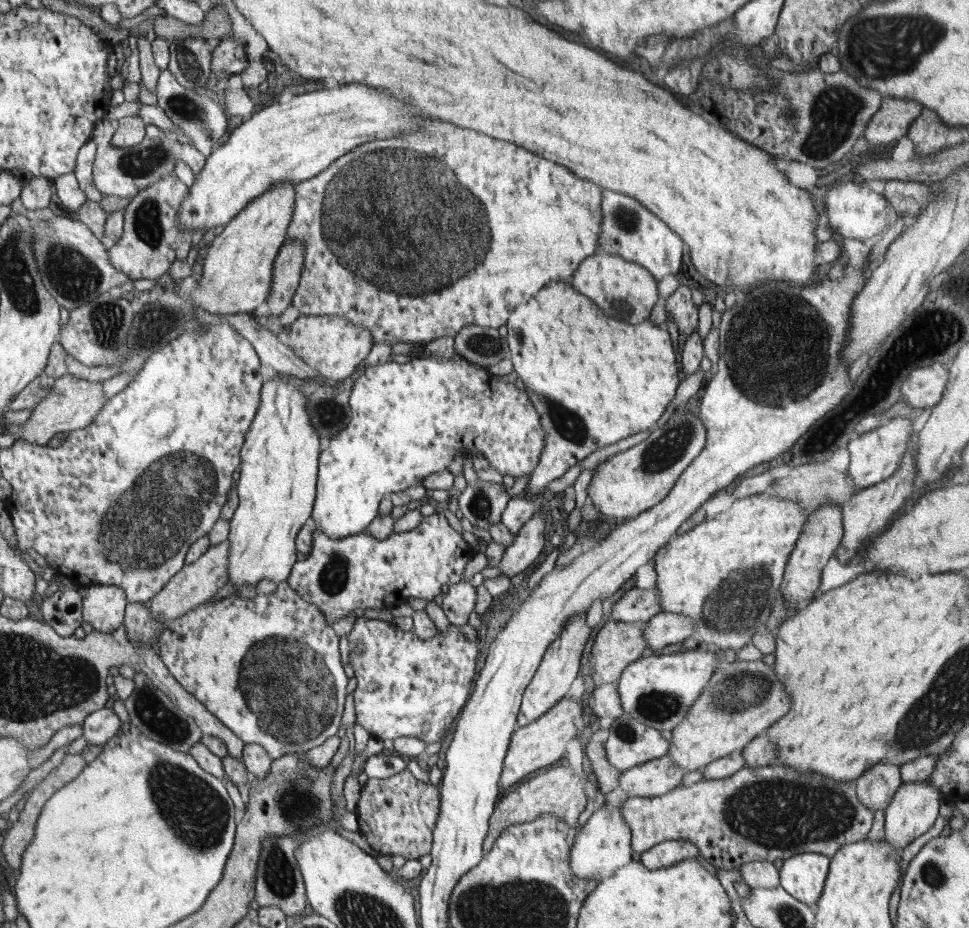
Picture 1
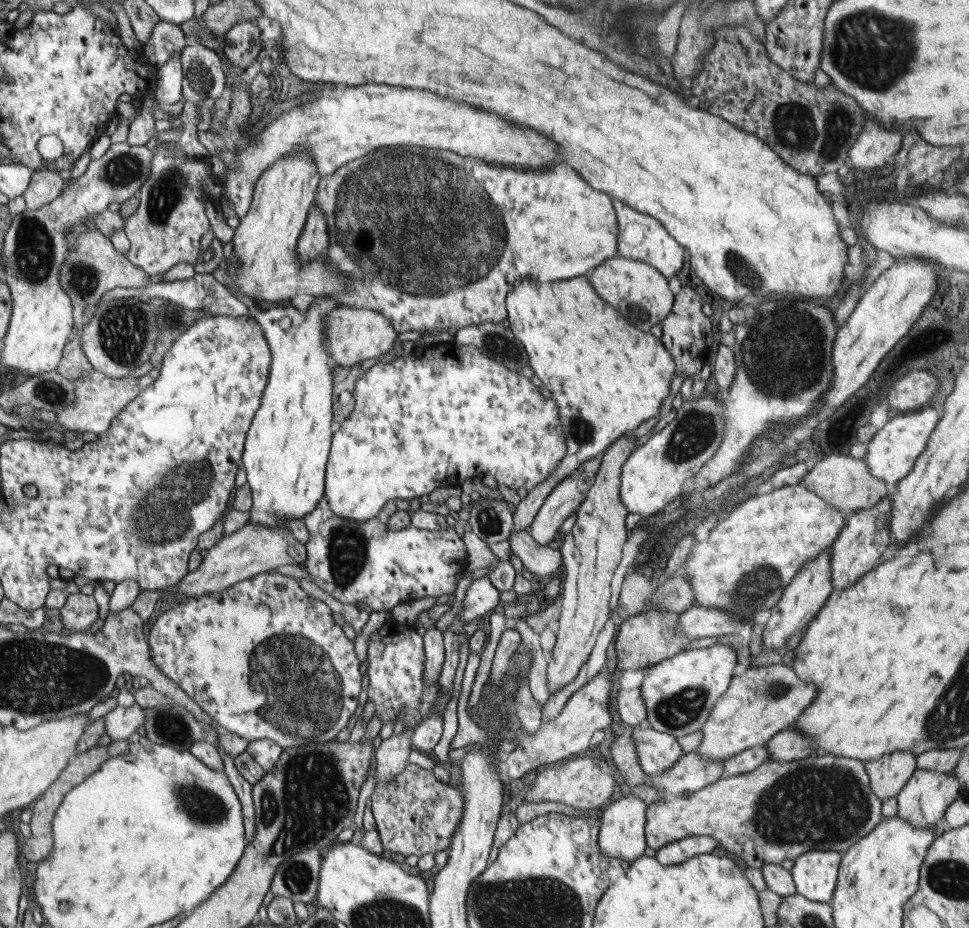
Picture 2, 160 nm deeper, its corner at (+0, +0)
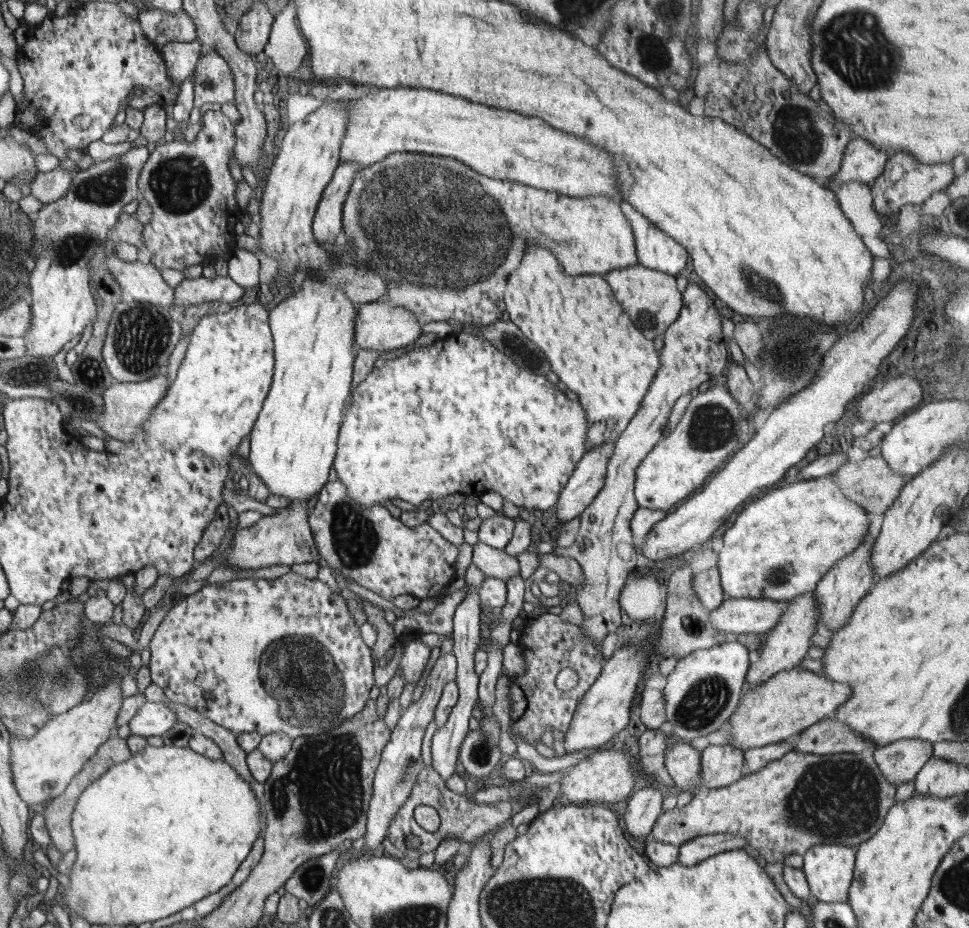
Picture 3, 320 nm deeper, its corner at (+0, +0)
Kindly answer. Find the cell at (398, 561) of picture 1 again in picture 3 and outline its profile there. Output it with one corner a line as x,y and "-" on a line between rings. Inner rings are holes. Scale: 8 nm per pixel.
340,479
326,484
318,496
314,510
309,514
309,526
316,538
317,548
320,550
321,558
328,562
331,572
340,574
345,581
362,585
368,590
380,596
383,603
391,605
395,597
402,594
412,594
418,598
439,598
440,593
455,578
456,570
454,564
458,560
458,548
445,540
434,528
425,523
424,525
409,528
402,524
381,504
372,508
358,506
346,492
346,486

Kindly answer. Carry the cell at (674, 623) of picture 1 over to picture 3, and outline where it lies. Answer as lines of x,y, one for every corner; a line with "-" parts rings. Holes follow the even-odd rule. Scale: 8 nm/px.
750,598
725,599
724,603
711,611
713,627
721,633
766,635
778,624
788,601
754,600

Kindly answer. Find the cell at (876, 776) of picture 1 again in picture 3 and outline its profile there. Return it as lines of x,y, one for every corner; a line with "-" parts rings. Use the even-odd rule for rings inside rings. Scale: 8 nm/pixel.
898,740
874,749
881,773
891,785
913,780
933,756
933,744
924,740

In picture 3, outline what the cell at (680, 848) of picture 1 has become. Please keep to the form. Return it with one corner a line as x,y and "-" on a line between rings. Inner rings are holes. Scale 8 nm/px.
718,833
706,836
697,836
680,847
678,864
696,865
711,856
730,850
738,850
747,845
747,840
741,836

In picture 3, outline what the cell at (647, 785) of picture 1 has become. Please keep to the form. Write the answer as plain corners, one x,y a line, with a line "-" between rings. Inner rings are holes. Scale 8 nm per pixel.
709,745
701,752
701,784
698,788
720,788
744,775
744,751
732,745

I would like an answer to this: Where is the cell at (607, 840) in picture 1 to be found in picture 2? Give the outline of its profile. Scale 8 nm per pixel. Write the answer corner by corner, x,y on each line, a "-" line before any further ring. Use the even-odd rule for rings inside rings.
628,795
603,811
598,841
603,855
632,862
644,854
647,806
639,797

